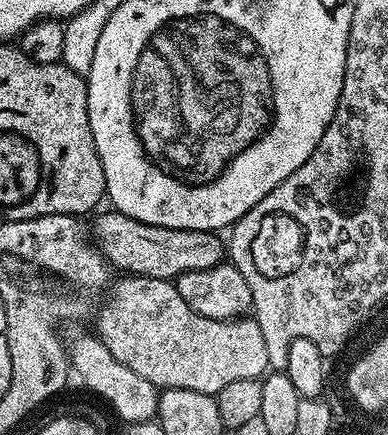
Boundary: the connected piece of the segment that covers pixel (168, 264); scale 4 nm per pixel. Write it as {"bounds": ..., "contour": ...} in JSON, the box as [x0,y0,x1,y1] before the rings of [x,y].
{"bounds":[92,212,227,281],"contour":[[[99,212],[93,218],[92,241],[107,262],[115,270],[122,269],[118,271],[123,274],[174,281],[188,271],[204,271],[221,265],[227,256],[227,246],[223,238],[222,241],[218,238],[221,236],[217,232],[152,227],[152,223],[140,223],[136,219],[128,219],[128,215],[123,213],[109,212]]]}

